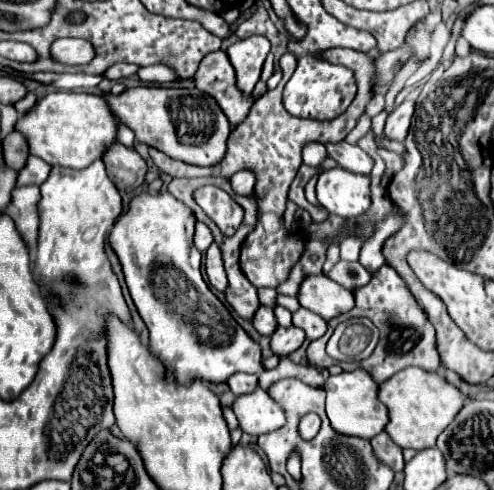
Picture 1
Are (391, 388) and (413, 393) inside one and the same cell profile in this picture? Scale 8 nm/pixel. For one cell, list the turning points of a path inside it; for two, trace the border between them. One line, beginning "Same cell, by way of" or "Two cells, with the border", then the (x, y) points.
Same cell, by way of (402, 386)

